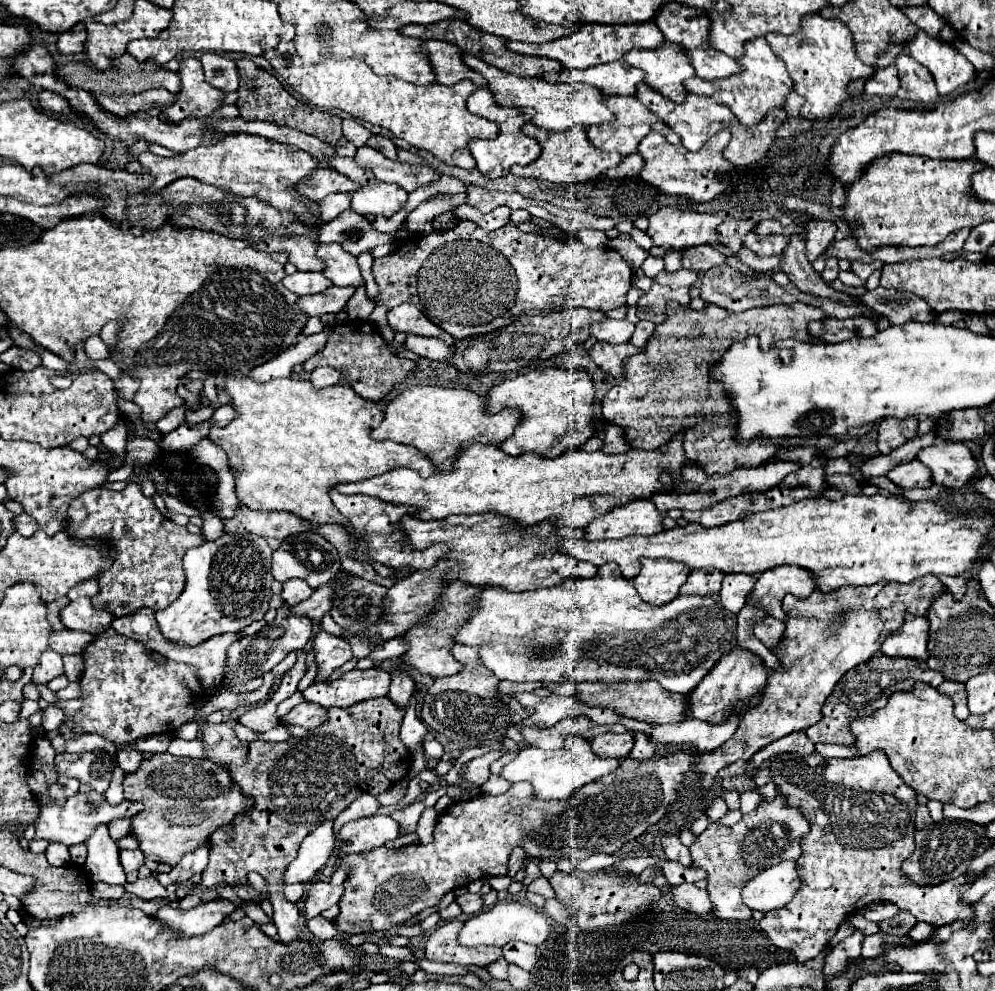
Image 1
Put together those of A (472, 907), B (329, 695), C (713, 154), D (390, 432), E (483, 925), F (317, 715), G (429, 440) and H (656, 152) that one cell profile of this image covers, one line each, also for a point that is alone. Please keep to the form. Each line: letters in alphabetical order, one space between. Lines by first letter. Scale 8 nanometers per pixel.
A
B
C H
D G
E
F

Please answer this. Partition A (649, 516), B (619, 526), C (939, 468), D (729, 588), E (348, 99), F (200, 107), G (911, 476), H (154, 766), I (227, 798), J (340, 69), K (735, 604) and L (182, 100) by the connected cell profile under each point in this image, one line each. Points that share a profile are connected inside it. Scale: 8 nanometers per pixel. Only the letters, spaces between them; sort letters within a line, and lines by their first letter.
A B
C
D K
E J
F L
G
H I

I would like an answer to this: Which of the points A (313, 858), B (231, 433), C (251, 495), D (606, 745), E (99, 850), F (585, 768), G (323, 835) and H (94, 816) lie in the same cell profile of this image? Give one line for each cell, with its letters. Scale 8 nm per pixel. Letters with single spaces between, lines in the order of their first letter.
A G
B C
D
E
F
H

